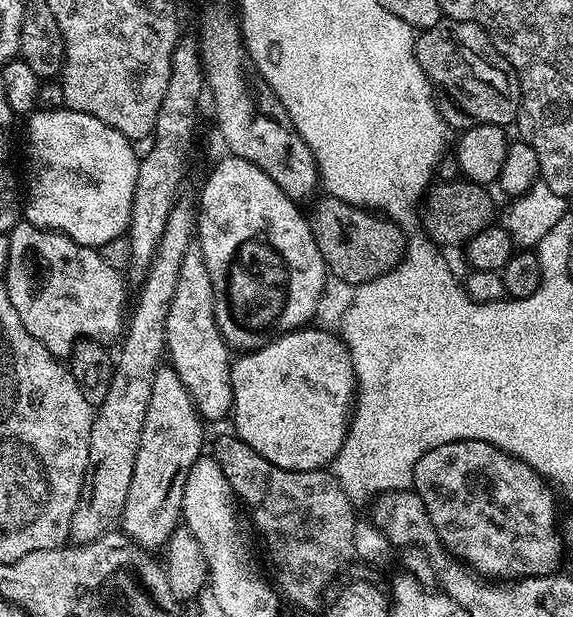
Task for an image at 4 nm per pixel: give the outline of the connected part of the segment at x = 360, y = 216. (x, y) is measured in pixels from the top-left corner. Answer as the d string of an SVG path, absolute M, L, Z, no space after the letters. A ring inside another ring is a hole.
M324 198L310 223L325 269L344 284L359 286L394 270L406 255L406 239L397 221L376 210L359 208L344 200Z

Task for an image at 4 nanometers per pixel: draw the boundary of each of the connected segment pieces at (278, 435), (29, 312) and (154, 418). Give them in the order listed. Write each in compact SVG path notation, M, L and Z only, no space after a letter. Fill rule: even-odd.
M312 327L297 328L294 332L286 332L282 336L267 341L259 348L245 351L235 357L232 365L232 411L230 420L236 423L235 435L239 436L242 442L246 442L246 446L253 448L259 456L266 458L266 462L274 462L274 466L294 470L295 472L309 472L315 468L323 469L325 466L331 465L332 461L335 460L338 450L344 444L344 439L348 434L350 413L353 411L354 397L358 392L352 356L348 353L348 345L344 343L337 333L335 336L334 333L327 332L324 328Z
M27 222L14 225L8 237L10 266L2 276L3 283L8 285L8 297L14 310L18 310L18 318L22 318L22 326L26 326L29 334L38 338L38 342L42 342L42 346L46 346L52 356L68 358L81 340L109 342L112 339L115 341L123 333L126 327L125 277L120 270L110 266L97 249L74 242L61 232L49 232L46 228Z
M161 366L161 368L154 374L154 386L150 389L150 406L146 410L146 422L142 426L142 442L138 446L138 454L134 458L134 478L130 482L130 494L126 494L126 510L124 511L124 515L122 517L123 531L127 533L127 535L131 536L137 544L142 544L149 550L159 549L161 546L167 544L170 534L175 528L177 528L178 525L172 521L172 516L174 516L174 512L183 513L184 511L182 502L178 502L178 498L184 497L184 491L186 490L186 478L190 474L194 464L202 458L203 452L200 451L202 451L203 448L205 451L206 440L204 444L204 427L206 427L205 421L202 419L200 412L196 408L196 404L192 401L192 396L189 394L186 385L182 382L182 378L178 376L175 369L171 366Z

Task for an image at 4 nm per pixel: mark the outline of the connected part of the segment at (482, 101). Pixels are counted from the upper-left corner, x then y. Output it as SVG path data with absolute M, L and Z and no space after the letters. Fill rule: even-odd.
M442 18L434 26L423 29L416 36L416 57L426 78L432 83L440 115L444 117L445 124L453 129L471 130L476 124L508 126L515 121L516 115L520 112L520 77L494 46L488 31L475 24L473 20Z

